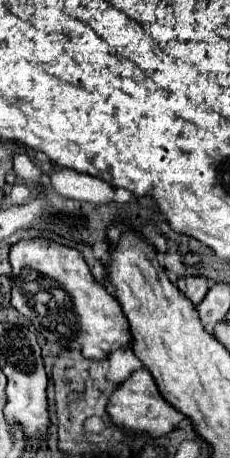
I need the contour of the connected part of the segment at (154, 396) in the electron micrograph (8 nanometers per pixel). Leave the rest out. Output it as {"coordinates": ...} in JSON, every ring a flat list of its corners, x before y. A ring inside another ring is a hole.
{"coordinates":[[146,368,136,370,130,378,124,380,124,384,120,384,120,388,112,394,112,398,108,402,108,414,112,416,112,420,118,426,124,426,130,432,148,432,154,438,172,432,176,428,176,424,184,420,184,414,180,414,172,404,168,404,162,398,154,378,150,376,150,372]]}

